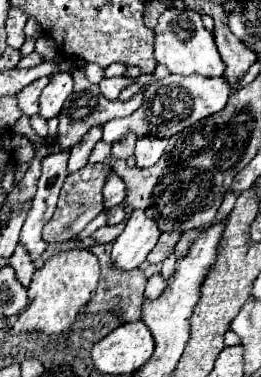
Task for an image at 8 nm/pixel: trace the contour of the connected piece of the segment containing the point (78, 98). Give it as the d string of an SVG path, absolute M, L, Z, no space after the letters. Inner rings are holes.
M74 68L69 71L74 81L74 92L72 96L64 102L64 108L58 116L60 120L60 126L58 126L58 144L64 148L64 150L70 150L74 148L76 144L82 142L82 138L94 128L94 126L104 126L108 120L112 118L120 118L120 116L130 116L134 110L138 110L140 102L142 102L142 92L140 90L134 98L130 98L128 102L120 102L120 100L106 100L100 90L98 90L98 84L90 84L86 78L84 78L84 73L80 68Z

